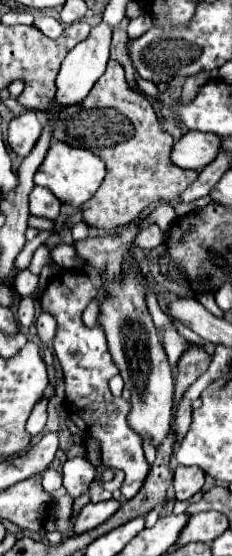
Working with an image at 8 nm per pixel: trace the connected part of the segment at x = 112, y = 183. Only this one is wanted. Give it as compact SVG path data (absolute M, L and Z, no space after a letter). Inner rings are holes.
M109 61L107 71L97 79L93 91L77 105L81 113L61 113L55 125L55 139L73 147L85 147L101 157L107 165L107 177L99 191L81 207L83 221L95 229L117 229L137 219L137 215L155 201L167 201L177 207L179 215L191 213L211 203L211 197L197 199L193 203L179 203L181 191L185 191L195 179L197 171L185 171L169 161L175 139L163 131L161 121L155 115L151 103L137 91L133 91L123 77L123 67L117 61ZM115 109L117 113L93 113Z

